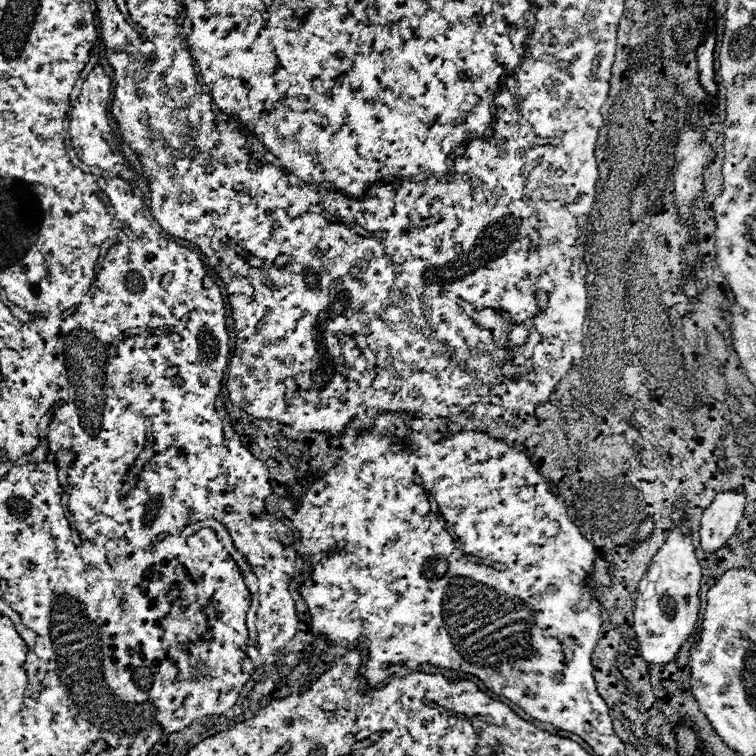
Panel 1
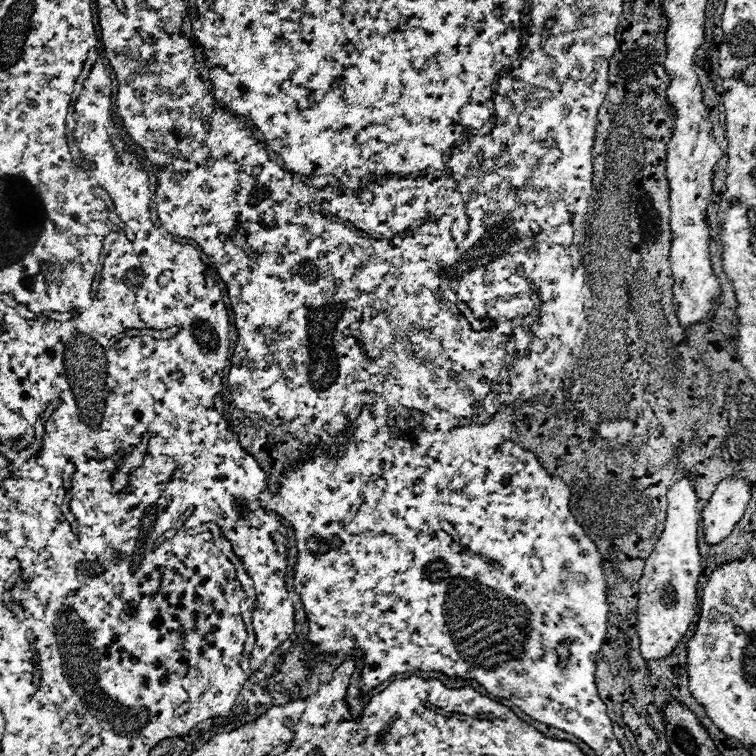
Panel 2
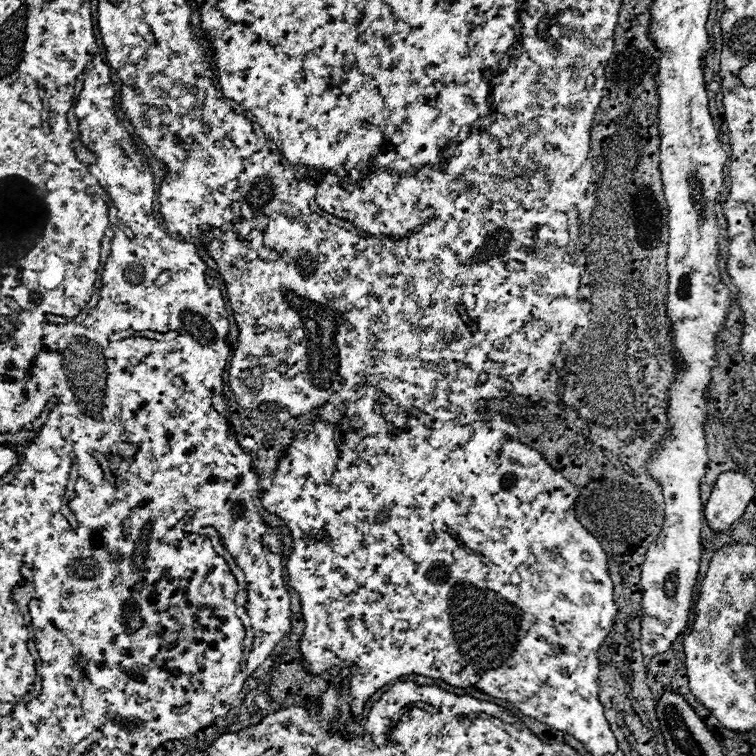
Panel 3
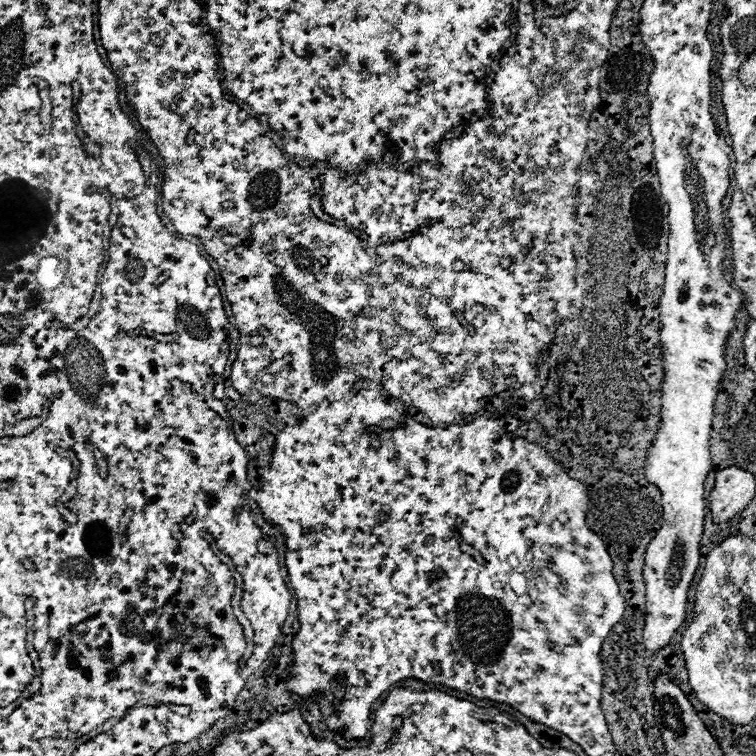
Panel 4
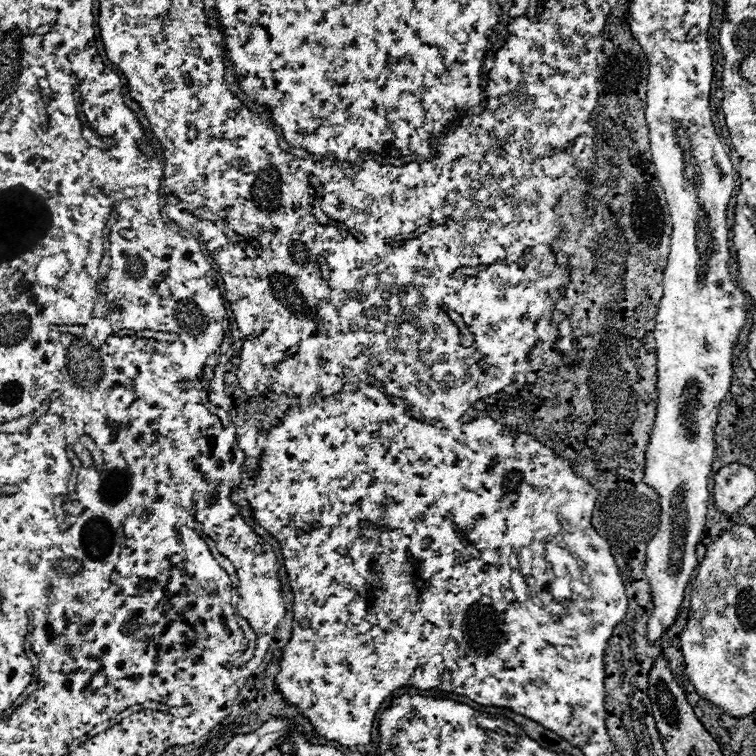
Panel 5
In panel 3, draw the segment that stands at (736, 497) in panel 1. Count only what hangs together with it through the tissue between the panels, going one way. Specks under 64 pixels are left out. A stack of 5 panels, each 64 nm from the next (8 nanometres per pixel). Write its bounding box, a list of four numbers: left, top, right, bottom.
[704,472,754,532]

